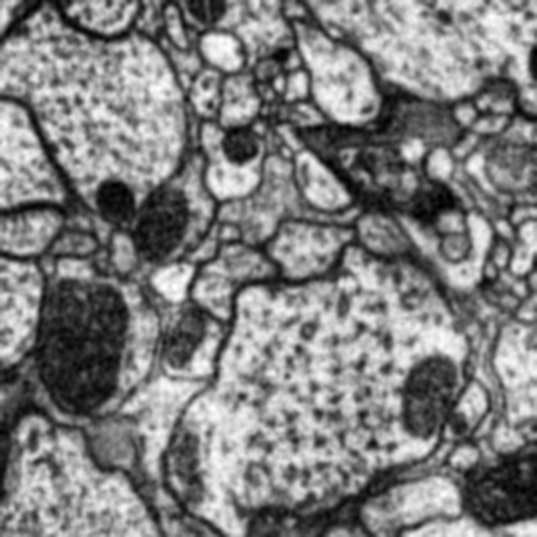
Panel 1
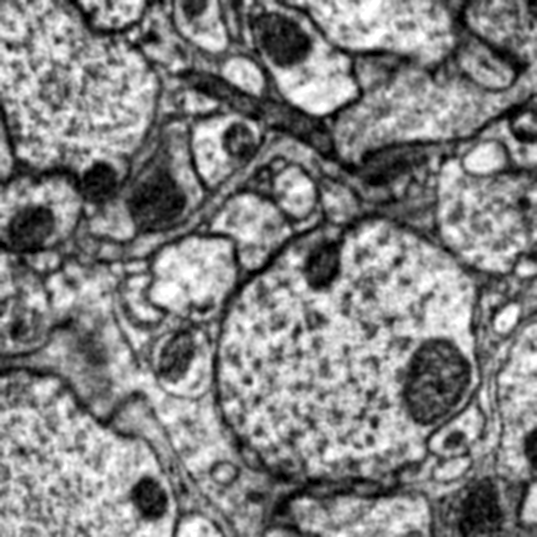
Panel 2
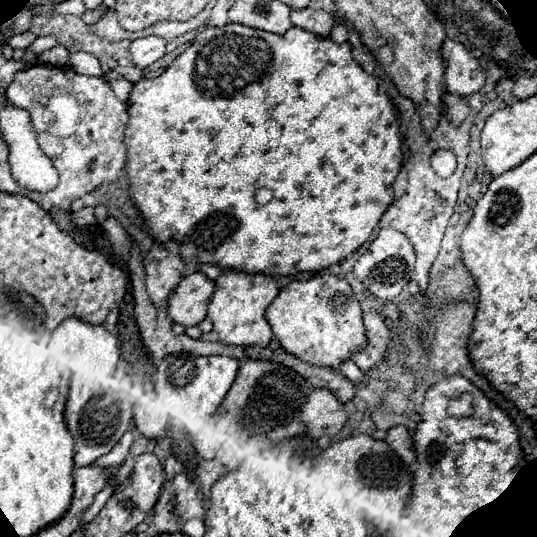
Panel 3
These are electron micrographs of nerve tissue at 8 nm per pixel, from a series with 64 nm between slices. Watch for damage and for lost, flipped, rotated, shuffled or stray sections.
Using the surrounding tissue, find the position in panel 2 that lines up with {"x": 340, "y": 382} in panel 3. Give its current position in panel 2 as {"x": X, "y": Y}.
{"x": 125, "y": 252}

